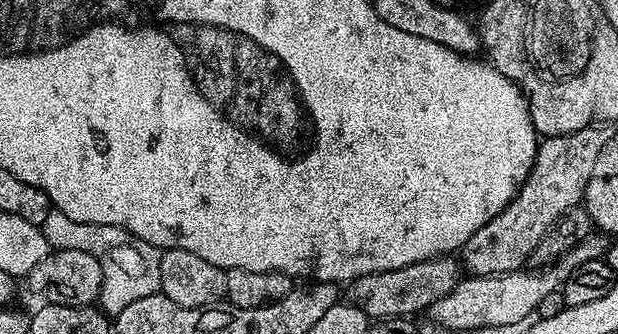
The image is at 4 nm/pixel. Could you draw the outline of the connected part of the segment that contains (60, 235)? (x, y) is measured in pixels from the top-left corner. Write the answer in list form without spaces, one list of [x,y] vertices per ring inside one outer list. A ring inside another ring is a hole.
[[[52,209],[42,224],[42,230],[49,248],[57,251],[85,251],[100,262],[104,278],[104,284],[100,286],[100,299],[104,303],[103,310],[109,316],[116,316],[119,311],[126,309],[126,305],[142,301],[142,297],[157,294],[160,286],[157,256],[145,250],[139,242],[133,241],[121,227],[99,227],[70,221],[61,211]]]

